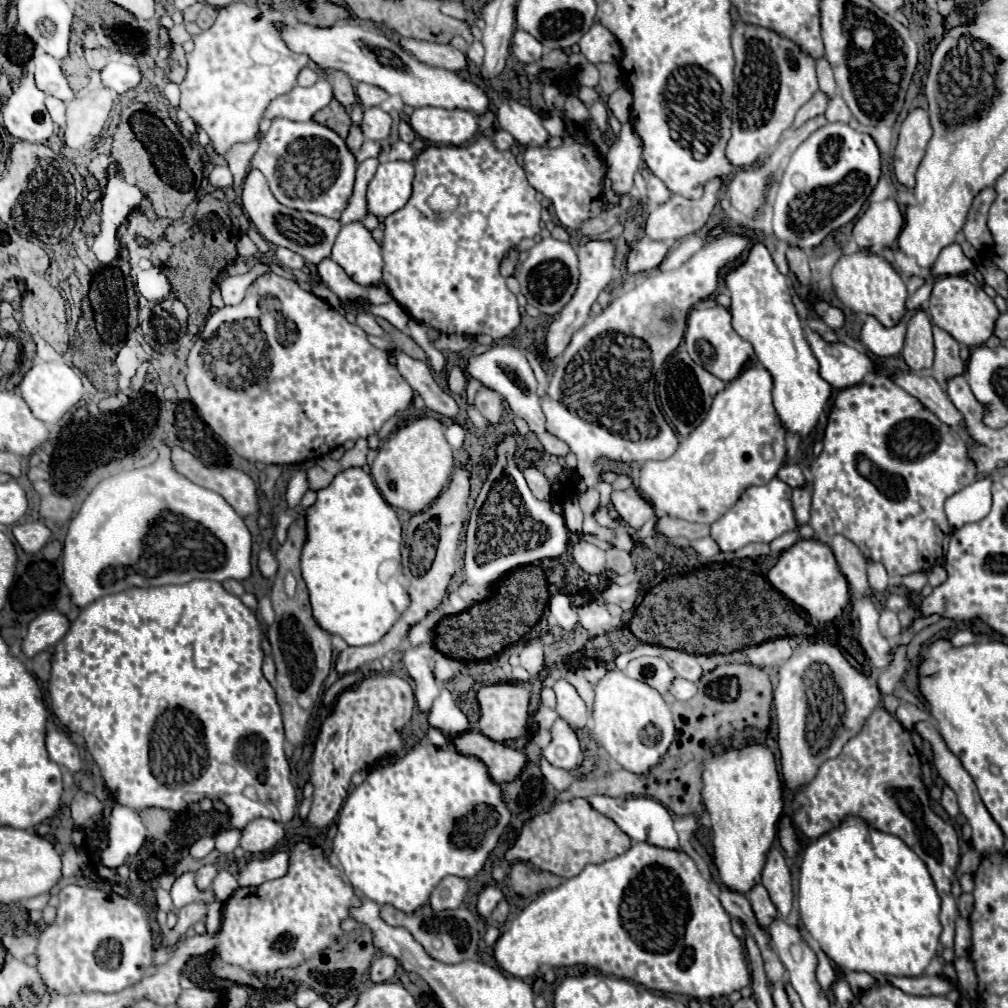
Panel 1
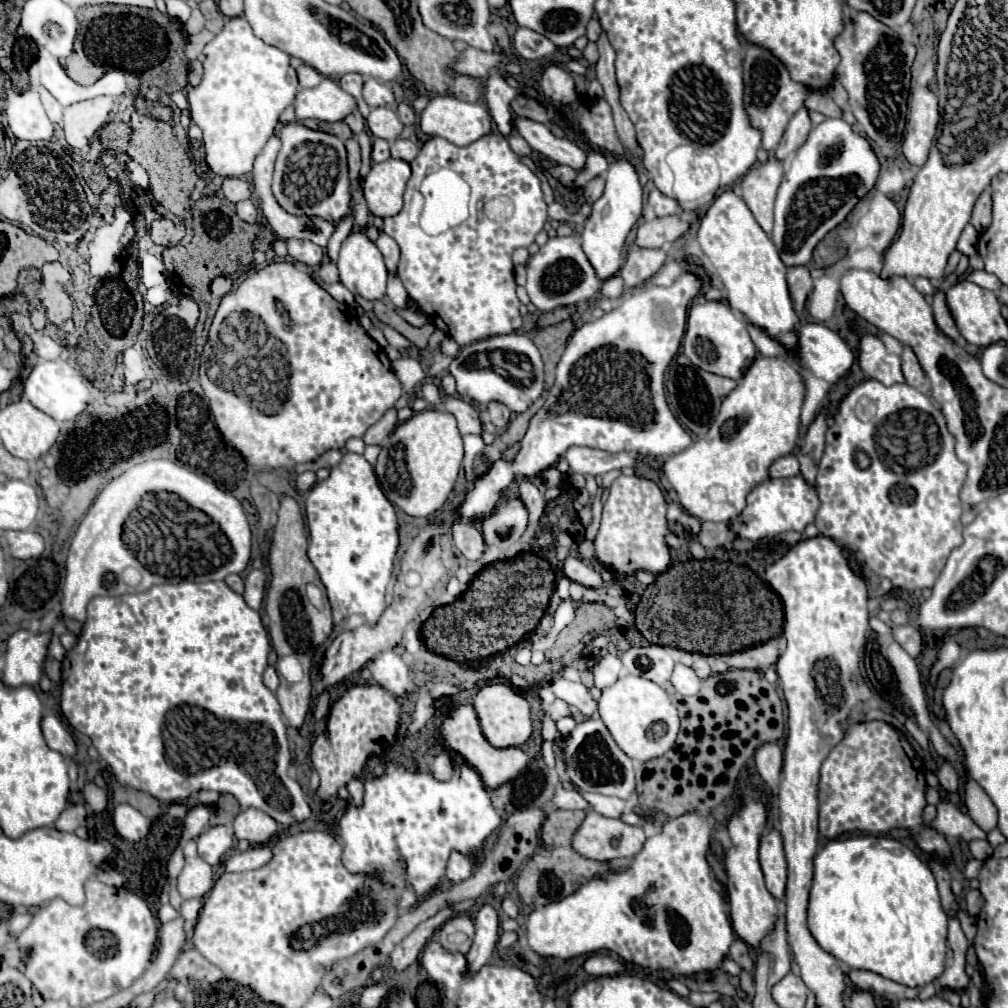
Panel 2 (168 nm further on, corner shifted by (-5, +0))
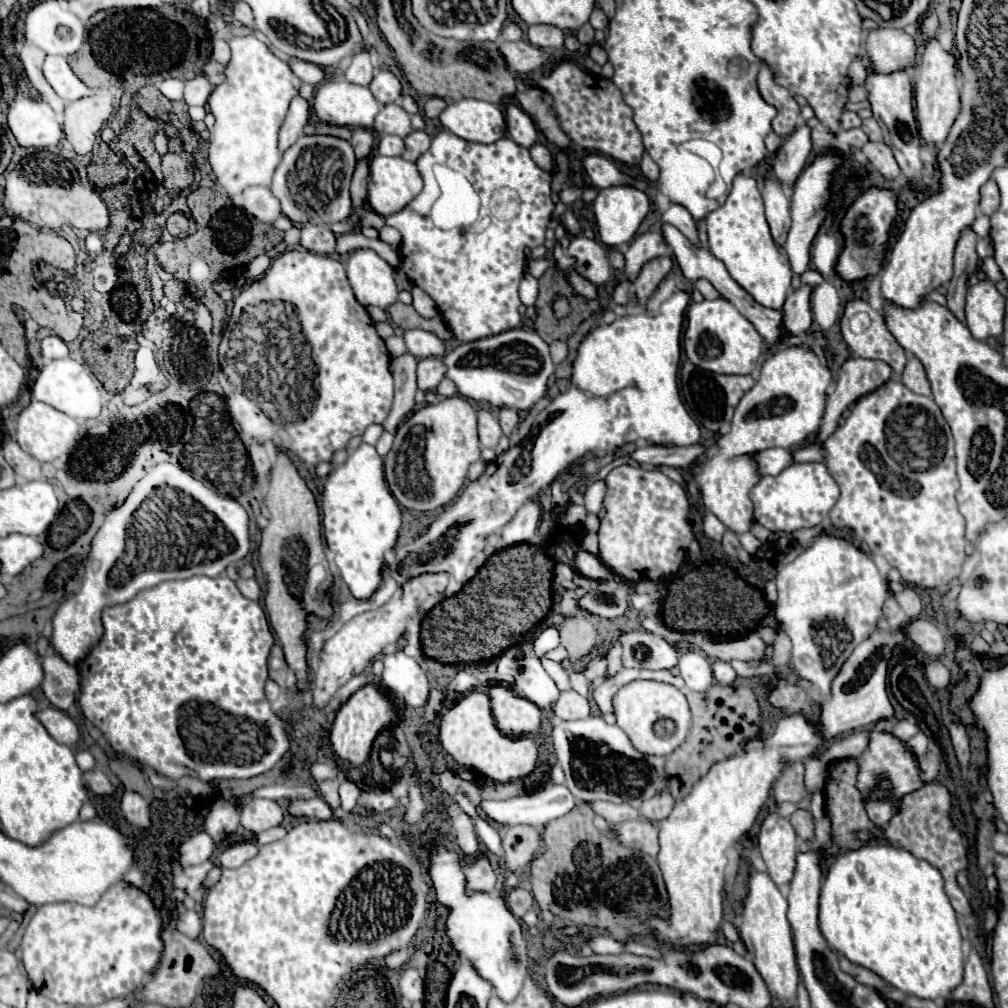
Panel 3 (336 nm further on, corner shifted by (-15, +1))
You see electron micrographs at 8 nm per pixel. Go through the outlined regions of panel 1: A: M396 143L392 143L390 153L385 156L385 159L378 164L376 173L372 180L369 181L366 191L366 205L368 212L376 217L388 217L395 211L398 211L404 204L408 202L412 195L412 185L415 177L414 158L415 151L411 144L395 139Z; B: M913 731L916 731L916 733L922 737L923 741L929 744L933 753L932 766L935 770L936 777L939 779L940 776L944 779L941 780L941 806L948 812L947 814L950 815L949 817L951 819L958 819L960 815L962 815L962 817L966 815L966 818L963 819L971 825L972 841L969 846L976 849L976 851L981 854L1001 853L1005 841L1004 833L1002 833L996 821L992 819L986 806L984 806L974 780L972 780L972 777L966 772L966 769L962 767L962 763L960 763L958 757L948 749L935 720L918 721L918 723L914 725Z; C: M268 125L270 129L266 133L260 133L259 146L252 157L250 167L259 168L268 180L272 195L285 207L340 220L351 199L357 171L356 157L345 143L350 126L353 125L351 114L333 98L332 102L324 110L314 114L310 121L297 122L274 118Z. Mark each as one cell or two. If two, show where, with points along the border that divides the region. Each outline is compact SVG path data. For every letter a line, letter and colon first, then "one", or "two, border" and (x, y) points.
A: two, border (385, 159), (400, 159), (412, 162)
B: two, border (942, 783), (946, 783), (955, 792), (960, 814)
C: two, border (312, 120), (331, 128), (344, 140)

